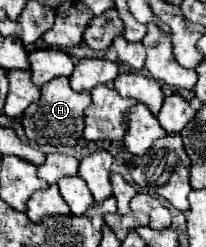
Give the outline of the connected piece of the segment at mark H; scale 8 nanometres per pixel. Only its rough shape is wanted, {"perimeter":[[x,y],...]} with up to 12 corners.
{"perimeter":[[54,78],[24,112],[26,138],[74,148],[88,92]]}

